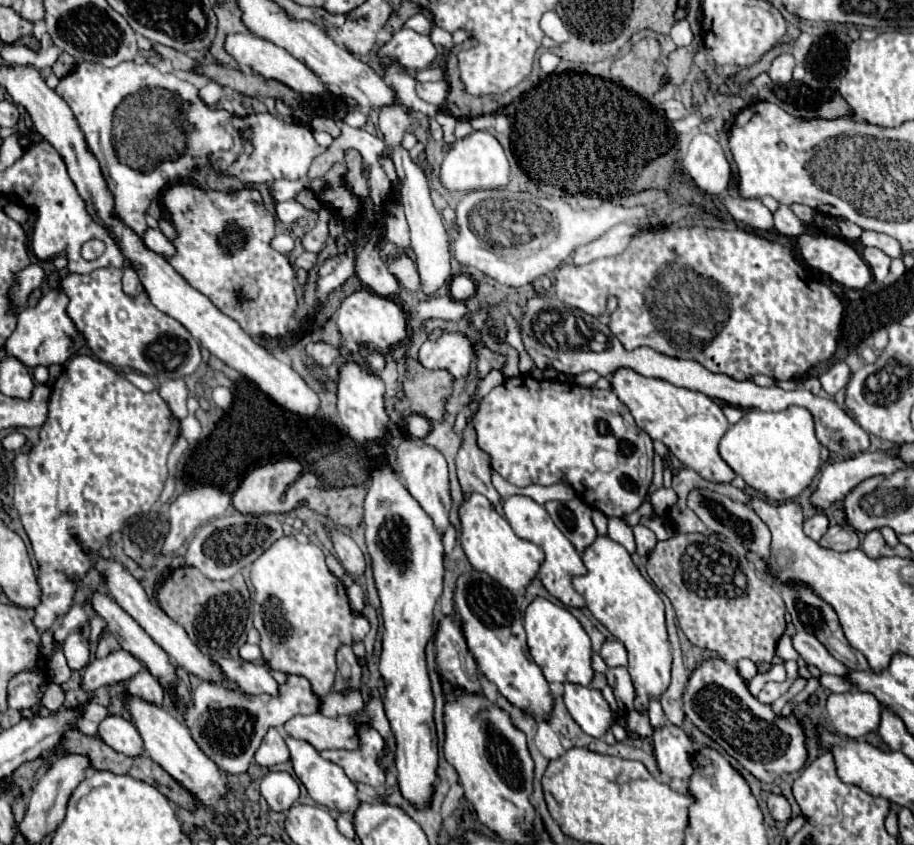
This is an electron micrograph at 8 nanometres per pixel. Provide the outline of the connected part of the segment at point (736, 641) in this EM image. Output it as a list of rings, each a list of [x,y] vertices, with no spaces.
[[[677,532],[669,540],[659,540],[655,552],[645,566],[653,584],[671,600],[679,628],[699,648],[717,652],[727,662],[749,658],[753,662],[771,662],[775,646],[785,632],[785,604],[769,580],[761,578],[747,560],[739,556],[733,546],[715,534],[683,534]]]

